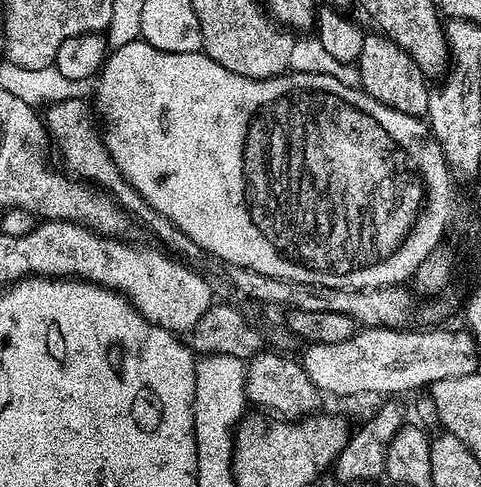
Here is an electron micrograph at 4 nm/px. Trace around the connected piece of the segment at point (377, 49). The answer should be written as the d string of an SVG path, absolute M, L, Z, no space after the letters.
M379 32L365 33L358 69L360 89L366 91L374 100L418 119L427 115L429 79L422 72L422 68L414 64L412 57L389 38Z

